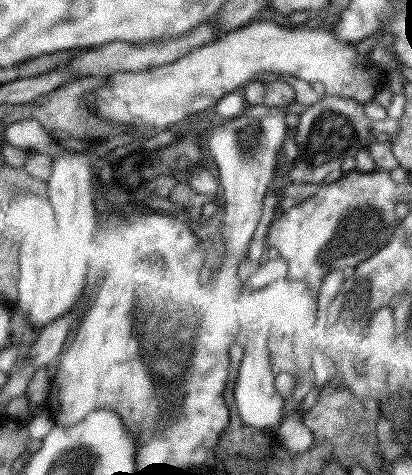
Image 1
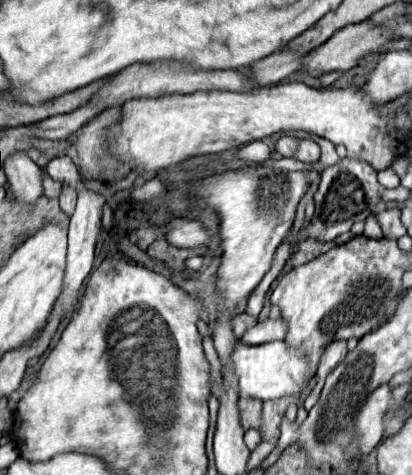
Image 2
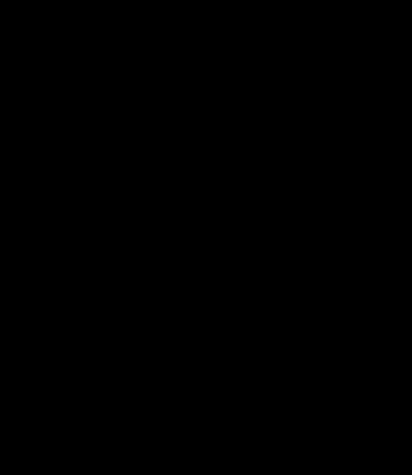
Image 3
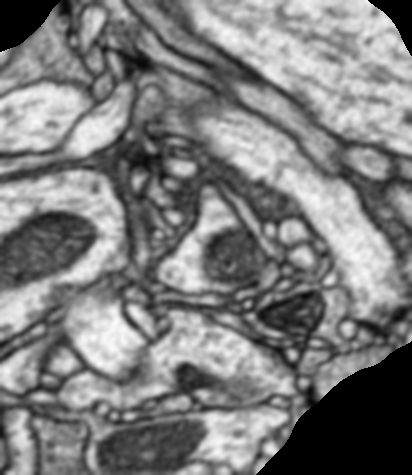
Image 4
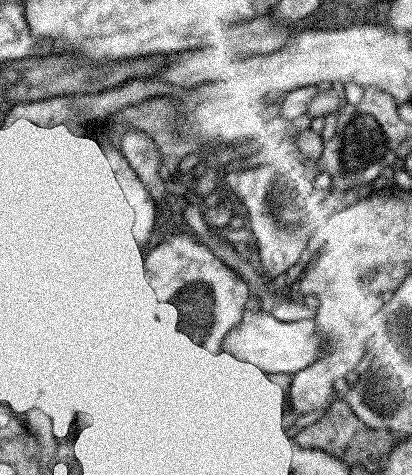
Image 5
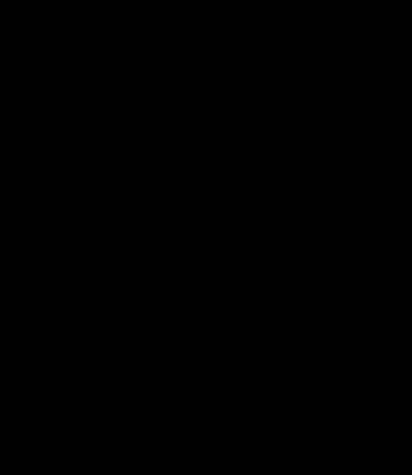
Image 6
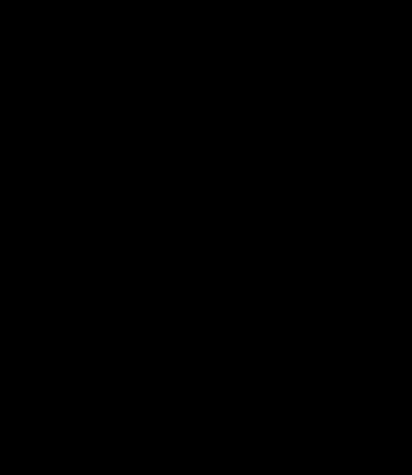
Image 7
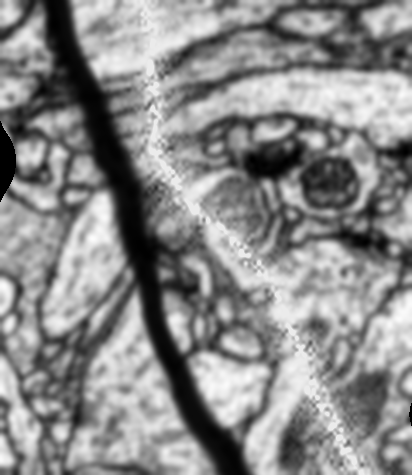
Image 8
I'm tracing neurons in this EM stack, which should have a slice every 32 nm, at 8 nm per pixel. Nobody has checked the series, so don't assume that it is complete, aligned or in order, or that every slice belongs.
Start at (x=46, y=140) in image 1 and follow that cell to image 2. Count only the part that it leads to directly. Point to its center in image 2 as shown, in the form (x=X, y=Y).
(x=63, y=169)

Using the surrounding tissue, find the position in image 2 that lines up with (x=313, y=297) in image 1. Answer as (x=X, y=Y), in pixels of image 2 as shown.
(x=312, y=364)

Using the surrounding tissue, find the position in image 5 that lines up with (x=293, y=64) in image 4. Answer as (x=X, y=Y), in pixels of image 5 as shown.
(x=172, y=22)

